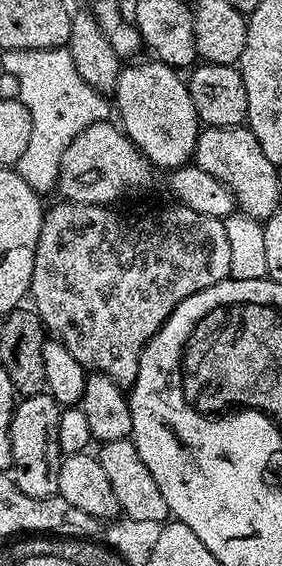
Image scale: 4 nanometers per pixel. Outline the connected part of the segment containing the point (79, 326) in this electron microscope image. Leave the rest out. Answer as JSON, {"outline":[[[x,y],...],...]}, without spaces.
{"outline":[[[67,199],[61,200],[59,203],[61,205],[56,205],[53,209],[51,206],[45,212],[42,231],[38,235],[38,243],[34,251],[34,275],[30,290],[30,301],[33,301],[31,304],[34,306],[34,312],[40,316],[45,330],[55,340],[61,341],[66,347],[66,351],[70,351],[70,355],[74,355],[74,359],[78,359],[78,363],[82,363],[82,367],[86,371],[104,373],[121,387],[131,386],[138,375],[138,363],[146,343],[166,323],[166,319],[172,314],[174,307],[178,307],[178,303],[182,303],[182,299],[186,299],[206,287],[214,287],[218,283],[229,280],[230,246],[226,240],[226,227],[221,218],[190,211],[190,207],[179,203],[169,204],[169,209],[164,209],[161,213],[154,214],[153,217],[119,217],[118,214],[111,213],[113,210],[107,205],[79,205],[77,201]]]}

